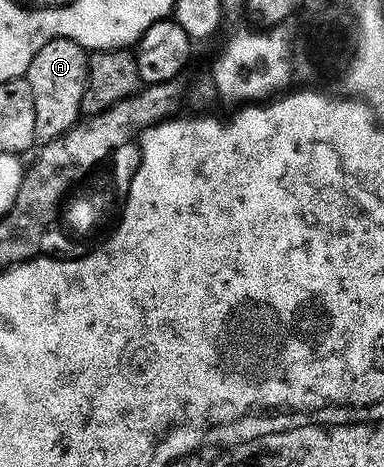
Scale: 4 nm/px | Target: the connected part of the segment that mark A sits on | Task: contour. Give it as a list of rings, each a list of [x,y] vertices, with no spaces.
[[[59,36],[37,50],[33,62],[29,62],[27,67],[25,82],[35,99],[35,134],[40,141],[57,139],[77,123],[88,79],[89,56],[77,42]]]

